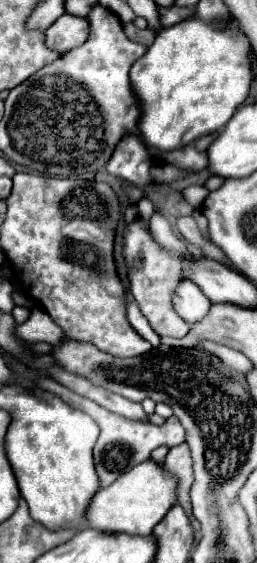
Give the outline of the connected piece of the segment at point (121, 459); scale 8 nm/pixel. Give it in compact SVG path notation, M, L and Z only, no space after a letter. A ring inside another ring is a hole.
M42 378L42 380L34 382L34 384L22 382L22 386L24 386L24 388L40 386L40 388L44 388L44 390L50 390L50 392L58 394L62 400L66 400L66 404L70 404L72 408L80 408L82 412L90 414L90 416L98 422L98 426L100 426L100 444L96 444L98 448L96 448L96 452L94 452L94 464L96 464L96 472L98 472L98 478L100 478L100 484L102 484L102 486L112 484L112 482L118 478L118 474L122 474L122 472L138 466L140 462L146 462L146 460L150 458L150 452L152 452L154 448L158 448L158 446L174 448L174 446L178 446L178 444L184 442L184 428L182 428L182 424L176 420L176 416L170 416L168 422L162 424L162 426L144 424L144 422L132 422L132 420L126 420L126 418L122 418L122 416L116 416L116 414L108 412L106 408L98 406L96 402L92 402L92 400L88 400L88 398L78 396L76 392L64 388L62 384L56 384L54 380Z

